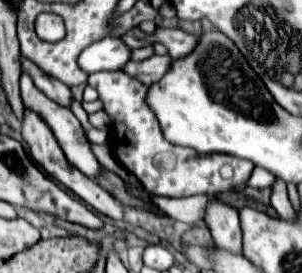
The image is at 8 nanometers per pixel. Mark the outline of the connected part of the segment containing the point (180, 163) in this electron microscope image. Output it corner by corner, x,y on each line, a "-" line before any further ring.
121,70
96,73
101,82
87,83
98,91
103,108
115,120
109,136
109,146
115,158
141,180
145,190
157,196
183,198
193,194
227,192
231,188
241,188
249,180
253,170
253,164
249,160
239,160
237,156
229,154
199,154
191,148
181,148
167,142
161,132
159,120
155,118
153,110
147,104
149,86
141,84
139,80

